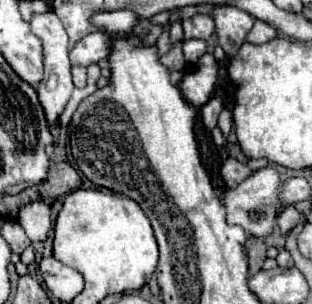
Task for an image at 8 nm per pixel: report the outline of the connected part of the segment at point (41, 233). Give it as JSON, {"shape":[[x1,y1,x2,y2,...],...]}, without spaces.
{"shape":[[32,199,28,205,24,205,16,217,16,221,26,231,28,239,46,241,50,231,50,205,44,199]]}

